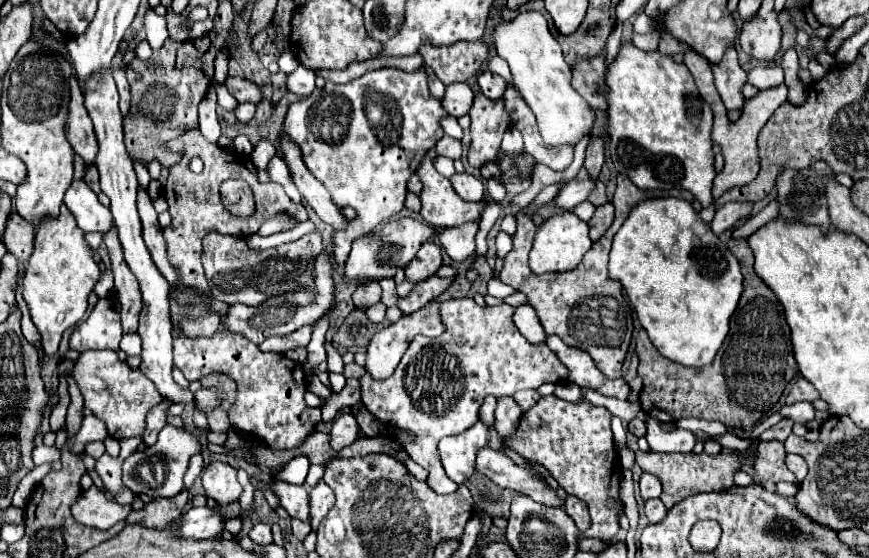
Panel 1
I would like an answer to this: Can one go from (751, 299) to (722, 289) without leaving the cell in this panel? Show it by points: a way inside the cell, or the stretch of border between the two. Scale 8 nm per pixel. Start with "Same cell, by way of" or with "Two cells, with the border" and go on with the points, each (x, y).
Two cells, with the border (721, 347), (729, 334), (730, 320), (735, 314), (739, 299), (741, 298), (744, 281), (739, 260), (729, 249), (728, 243)

